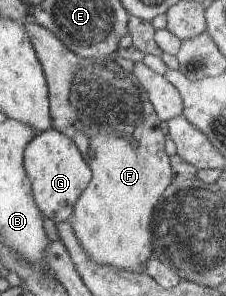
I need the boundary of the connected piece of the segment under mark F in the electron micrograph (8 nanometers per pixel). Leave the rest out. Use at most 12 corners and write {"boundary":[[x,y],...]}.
{"boundary":[[23,21],[52,128],[92,165],[73,228],[94,262],[146,273],[173,182],[134,71]]}

